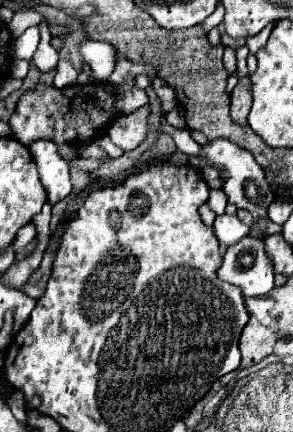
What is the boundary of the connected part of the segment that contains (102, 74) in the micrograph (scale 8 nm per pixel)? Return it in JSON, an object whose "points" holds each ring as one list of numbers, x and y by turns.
{"points":[[88,40,82,44,82,54,86,64,90,64,94,78,100,82,106,82,110,78,110,74,116,68,116,60,118,54,112,48,112,44,106,42,96,42,96,40]]}

